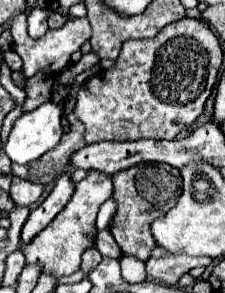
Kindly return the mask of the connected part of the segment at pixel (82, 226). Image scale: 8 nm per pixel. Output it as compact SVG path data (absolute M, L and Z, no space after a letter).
M89 171L87 177L75 185L75 191L73 191L69 203L65 205L65 209L33 239L33 243L29 243L27 247L21 247L21 251L25 253L27 265L41 263L43 273L51 273L51 275L57 275L57 277L75 273L79 269L79 265L81 265L83 251L95 247L91 235L97 231L95 229L97 209L111 195L113 195L113 179L111 179L111 175L101 173L101 171Z

